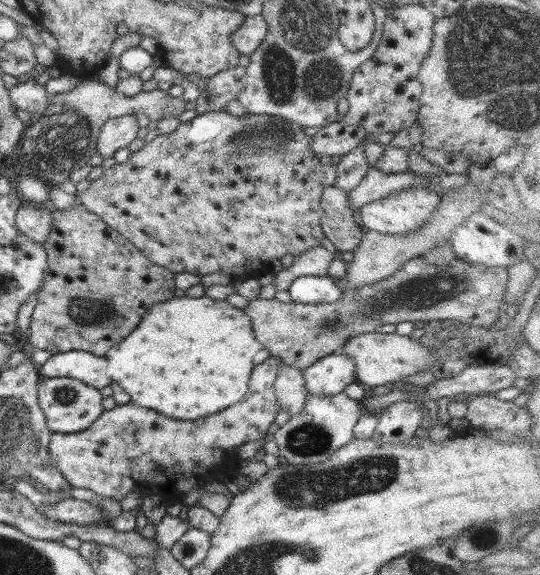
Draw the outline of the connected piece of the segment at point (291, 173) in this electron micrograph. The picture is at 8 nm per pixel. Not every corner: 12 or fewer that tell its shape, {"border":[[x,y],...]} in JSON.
{"border":[[209,111],[79,203],[154,264],[259,279],[319,246],[293,121]]}

